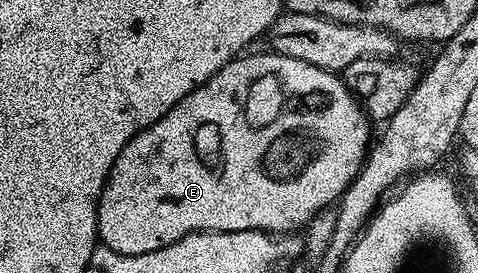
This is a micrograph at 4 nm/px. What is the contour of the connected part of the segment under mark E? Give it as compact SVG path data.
M273 50L265 51L258 52L255 56L243 54L237 60L229 60L215 76L208 78L208 82L204 82L199 88L193 88L183 100L172 106L172 110L168 110L168 114L164 114L164 118L135 134L128 146L120 150L98 203L98 239L101 247L116 250L116 254L135 256L160 250L193 232L239 232L255 228L261 232L290 234L286 232L294 232L297 228L298 231L305 229L313 216L327 211L342 198L342 193L356 179L366 161L372 144L371 117L339 73L282 56Z

